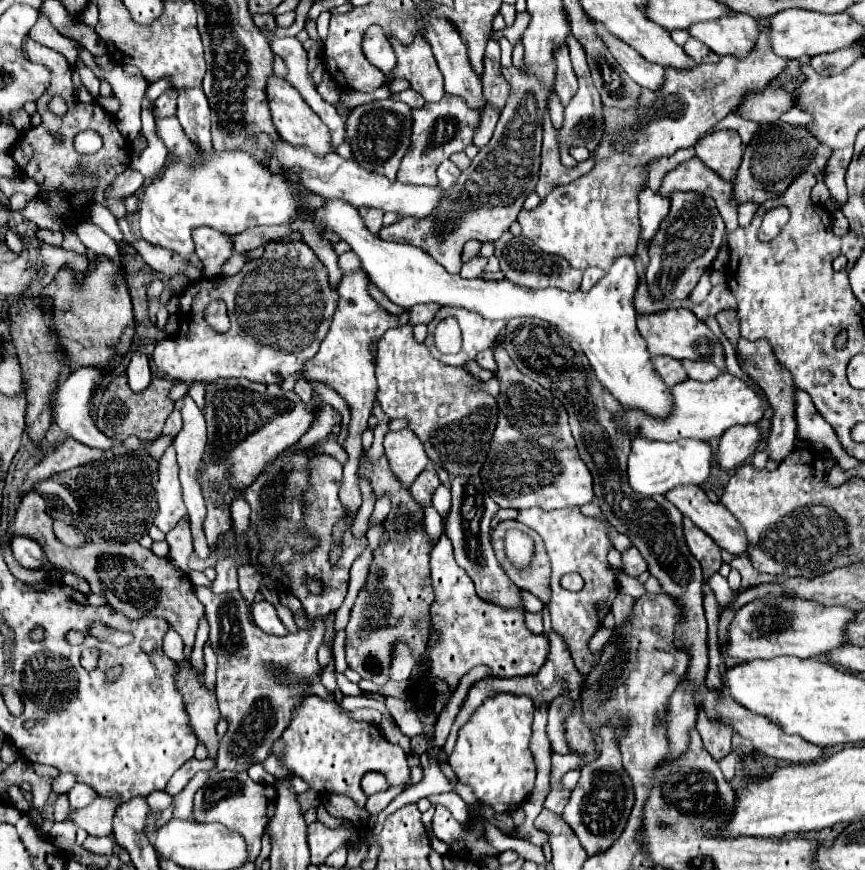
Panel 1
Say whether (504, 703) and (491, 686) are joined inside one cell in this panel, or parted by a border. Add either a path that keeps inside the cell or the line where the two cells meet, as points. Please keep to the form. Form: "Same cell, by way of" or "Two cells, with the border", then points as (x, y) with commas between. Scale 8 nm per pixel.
Two cells, with the border (458, 733), (469, 721), (472, 713), (480, 705), (483, 705), (485, 700), (496, 697), (500, 693), (528, 696), (529, 700), (533, 701), (535, 710)

